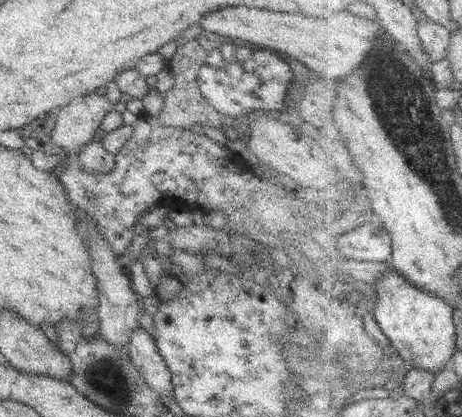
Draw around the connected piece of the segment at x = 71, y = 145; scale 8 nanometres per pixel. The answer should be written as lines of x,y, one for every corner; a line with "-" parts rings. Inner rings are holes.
102,91
85,93
79,99
61,106
55,110
56,120
53,130
49,131
51,143
63,151
62,157
73,156
92,141
103,115
112,107
113,104

